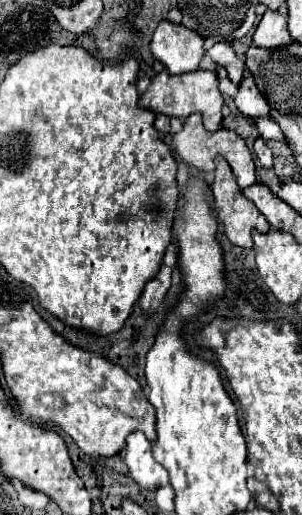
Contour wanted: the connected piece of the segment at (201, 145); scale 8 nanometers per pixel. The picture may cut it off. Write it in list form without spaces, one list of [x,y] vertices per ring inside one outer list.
[[[191,113],[185,123],[183,123],[183,129],[179,133],[173,135],[173,147],[175,147],[175,153],[181,155],[181,159],[187,163],[187,165],[193,165],[197,167],[199,171],[203,173],[211,173],[213,171],[213,159],[215,155],[223,155],[227,159],[227,163],[231,165],[233,169],[233,175],[237,179],[237,185],[241,189],[253,185],[257,179],[255,179],[255,165],[253,165],[253,159],[251,159],[251,153],[243,141],[243,137],[239,137],[235,131],[231,129],[217,129],[217,131],[207,131],[203,127],[203,121],[201,121],[201,115],[199,113]]]

